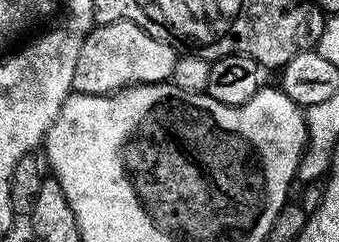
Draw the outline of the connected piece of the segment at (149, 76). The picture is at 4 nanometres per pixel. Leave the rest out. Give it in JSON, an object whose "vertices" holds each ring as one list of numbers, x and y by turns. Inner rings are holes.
{"vertices":[[119,20,113,24,102,24,85,35,82,51,78,54,78,62,74,65,72,92,110,96,124,88,132,88,135,84,162,84,172,80,172,71,175,70,177,59,176,49,166,46,166,42,158,42,158,38,150,38,150,34,146,34,142,26,134,26,134,22]]}

